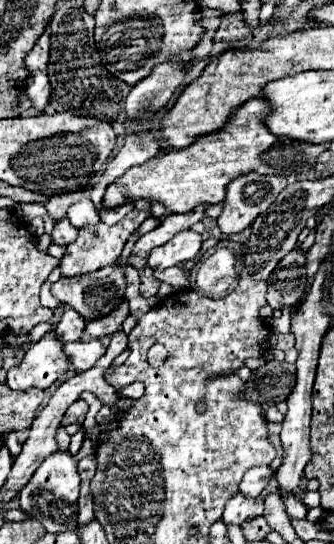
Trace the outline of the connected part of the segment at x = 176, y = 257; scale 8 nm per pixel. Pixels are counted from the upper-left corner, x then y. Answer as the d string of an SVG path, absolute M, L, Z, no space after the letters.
M181 230L171 242L151 250L147 268L165 270L169 266L179 266L181 262L193 258L201 250L201 236L193 230Z

